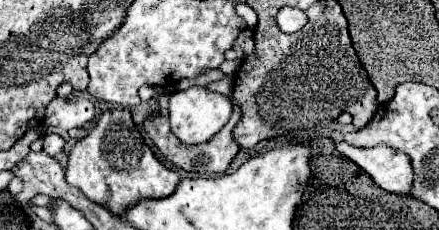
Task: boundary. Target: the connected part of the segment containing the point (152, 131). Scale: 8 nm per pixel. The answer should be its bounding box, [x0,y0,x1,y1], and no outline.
[145,94,241,176]

